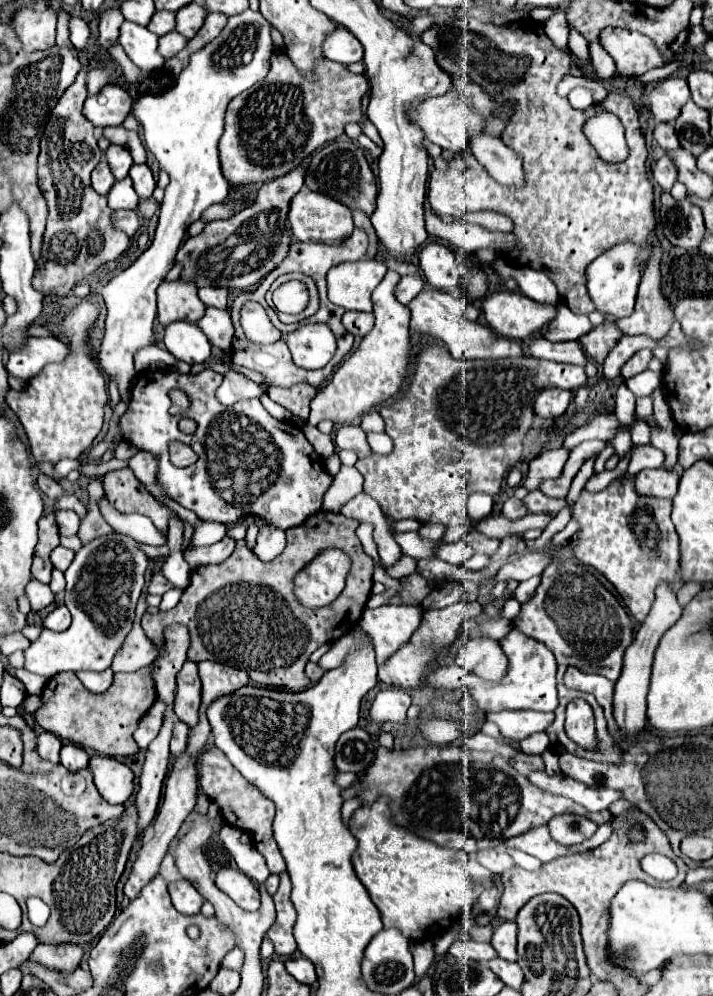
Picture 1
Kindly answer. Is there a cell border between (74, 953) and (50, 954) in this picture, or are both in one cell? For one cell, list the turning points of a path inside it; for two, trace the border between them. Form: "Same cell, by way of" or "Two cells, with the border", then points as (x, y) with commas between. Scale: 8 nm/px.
Same cell, by way of (73, 954)

